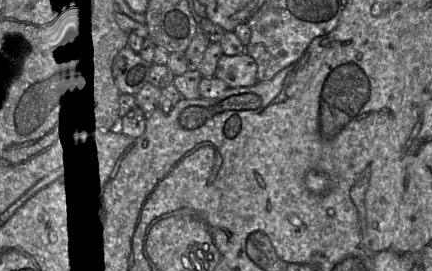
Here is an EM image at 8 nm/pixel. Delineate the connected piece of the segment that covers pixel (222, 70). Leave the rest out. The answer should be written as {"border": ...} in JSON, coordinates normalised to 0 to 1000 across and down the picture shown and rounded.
{"border":[[[574,199],[514,203],[505,221],[498,280],[532,325],[583,317],[597,303],[595,236]]]}

